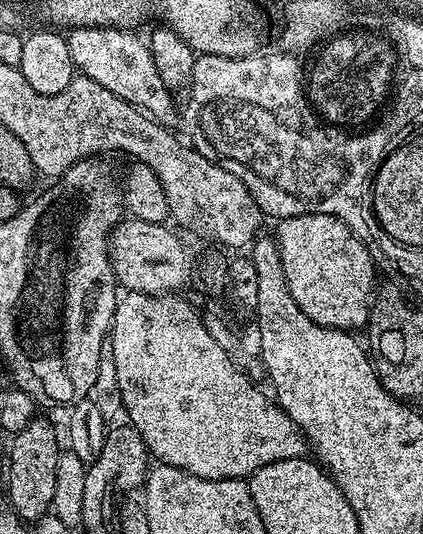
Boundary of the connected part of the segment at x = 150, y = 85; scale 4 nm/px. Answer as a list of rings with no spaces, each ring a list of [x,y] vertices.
[[[70,28],[67,29],[66,39],[70,46],[72,67],[79,75],[98,82],[98,86],[106,86],[110,94],[118,94],[118,98],[135,104],[137,108],[148,110],[151,109],[152,95],[165,95],[166,89],[158,76],[157,67],[145,37],[136,35],[140,34],[126,28]]]

